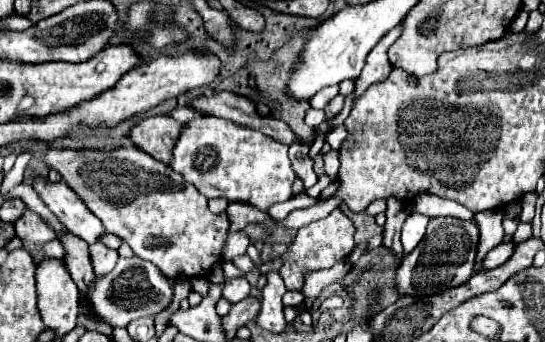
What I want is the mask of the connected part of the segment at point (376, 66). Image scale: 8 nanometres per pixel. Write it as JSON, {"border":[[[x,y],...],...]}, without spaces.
{"border":[[[394,27],[388,35],[382,37],[382,41],[370,51],[368,59],[366,59],[366,65],[364,65],[364,71],[360,73],[360,77],[356,79],[356,89],[354,89],[354,99],[364,93],[372,83],[378,83],[378,81],[384,81],[390,71],[392,71],[392,65],[388,63],[388,57],[386,57],[386,51],[388,47],[396,41],[398,37],[398,31],[400,27]]]}

